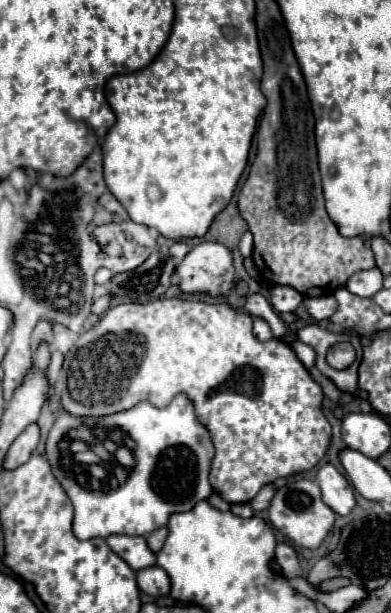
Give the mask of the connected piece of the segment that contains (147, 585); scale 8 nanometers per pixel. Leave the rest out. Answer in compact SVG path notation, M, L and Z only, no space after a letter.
M149 566L137 572L137 586L141 592L149 596L165 596L169 594L169 578L163 568Z

